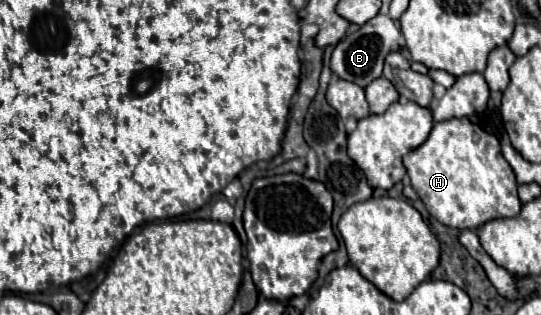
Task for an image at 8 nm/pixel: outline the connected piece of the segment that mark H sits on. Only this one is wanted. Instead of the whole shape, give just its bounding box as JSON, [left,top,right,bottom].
[403,117,521,229]

